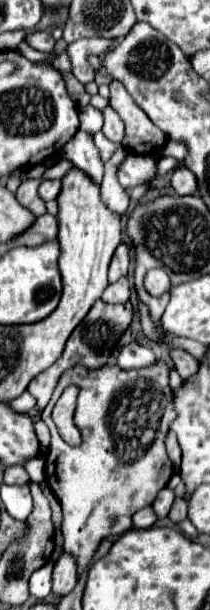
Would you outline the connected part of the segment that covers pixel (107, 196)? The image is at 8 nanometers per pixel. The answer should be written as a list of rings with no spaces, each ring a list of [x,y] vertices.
[[[118,149],[112,159],[104,165],[104,181],[100,185],[100,191],[102,191],[102,201],[104,205],[114,211],[118,217],[124,217],[128,213],[128,207],[130,207],[130,201],[128,201],[128,195],[124,193],[124,187],[116,181],[112,169],[116,169],[116,161],[122,161],[126,157],[126,149]]]

